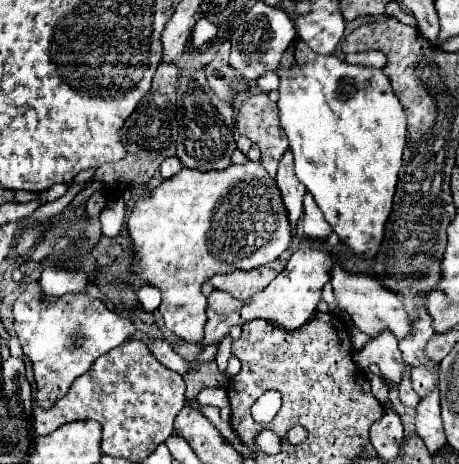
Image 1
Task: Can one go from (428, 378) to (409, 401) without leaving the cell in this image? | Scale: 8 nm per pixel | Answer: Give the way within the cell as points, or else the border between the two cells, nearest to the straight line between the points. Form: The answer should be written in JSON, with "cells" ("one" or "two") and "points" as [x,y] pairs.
{"cells":"two","points":[[413,366],[413,369],[411,370],[412,387],[421,398]]}

